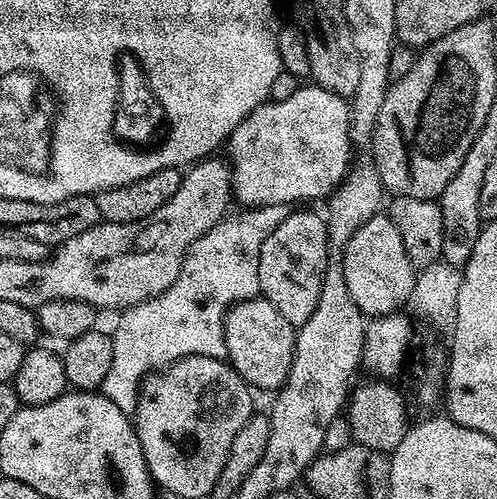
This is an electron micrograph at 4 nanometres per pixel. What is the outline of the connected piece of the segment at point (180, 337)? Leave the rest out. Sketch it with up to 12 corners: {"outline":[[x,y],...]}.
{"outline":[[286,203],[239,209],[177,281],[128,307],[101,394],[131,413],[148,375],[226,360],[227,313],[259,295]]}

